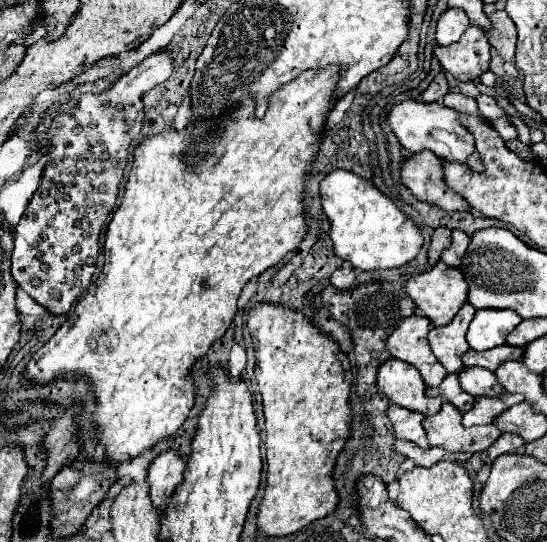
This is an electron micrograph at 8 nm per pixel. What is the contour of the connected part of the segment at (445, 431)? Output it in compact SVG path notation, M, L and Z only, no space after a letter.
M445 402L437 414L427 416L423 420L423 428L429 444L441 446L449 452L475 454L487 450L501 434L493 424L463 428L459 416L461 412L449 402Z

